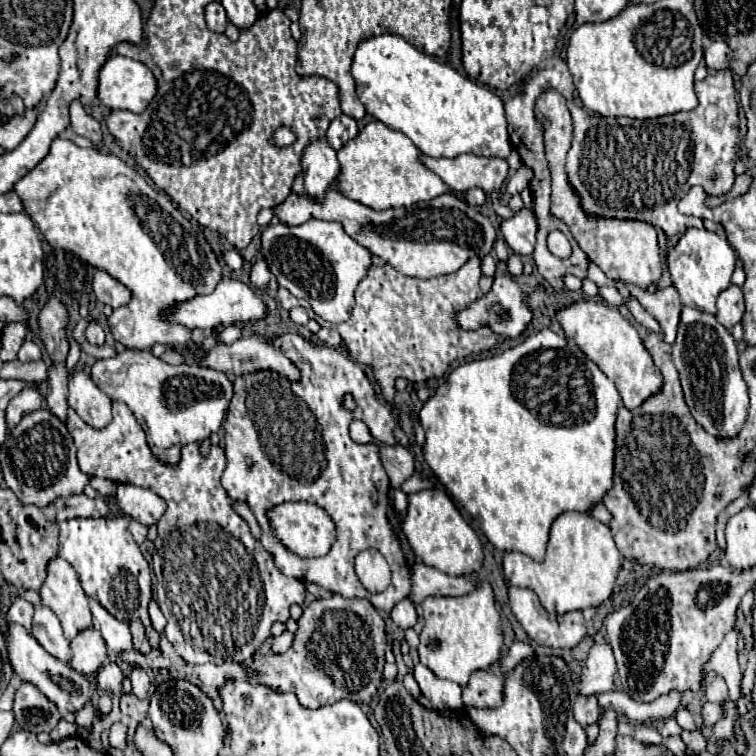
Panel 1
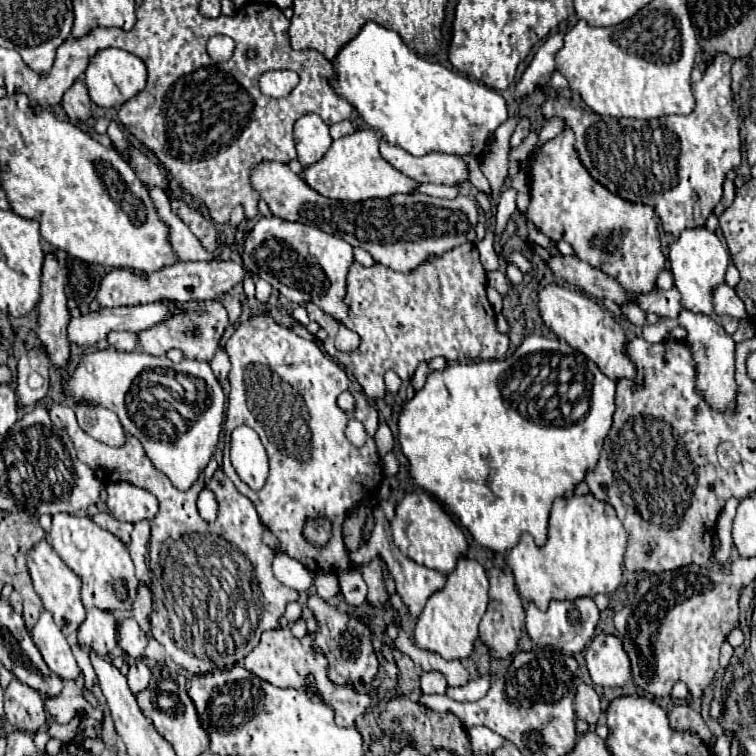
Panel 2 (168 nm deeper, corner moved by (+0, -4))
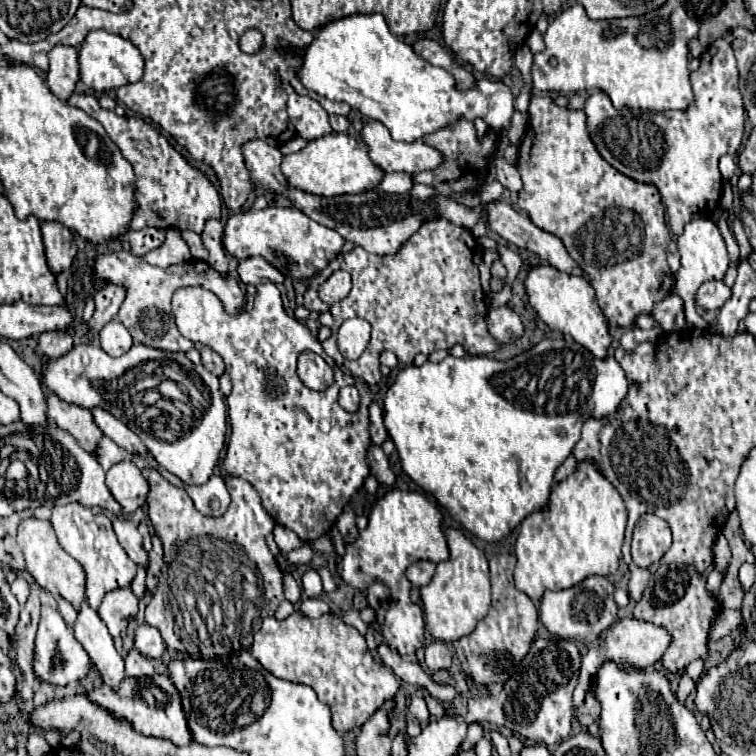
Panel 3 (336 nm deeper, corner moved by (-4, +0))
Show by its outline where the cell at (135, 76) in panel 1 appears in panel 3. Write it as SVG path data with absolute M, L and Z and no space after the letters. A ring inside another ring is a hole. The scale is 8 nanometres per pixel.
M92 30L88 32L88 36L84 38L84 42L78 48L78 64L80 64L80 80L100 92L124 86L128 82L138 82L142 78L142 70L144 70L144 60L140 50L124 40L118 34L110 34L106 30Z

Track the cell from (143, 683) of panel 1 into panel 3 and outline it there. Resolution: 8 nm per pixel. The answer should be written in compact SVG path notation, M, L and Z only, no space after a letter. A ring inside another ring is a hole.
M132 648L128 652L128 656L124 658L124 662L126 662L126 676L138 678L138 676L152 676L154 674L152 662L146 656L142 656L136 648Z

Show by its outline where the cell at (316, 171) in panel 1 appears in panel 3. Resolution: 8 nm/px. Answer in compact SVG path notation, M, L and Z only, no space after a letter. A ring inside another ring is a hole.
M292 92L288 96L286 112L290 116L290 122L296 124L296 132L308 142L332 132L328 122L328 112L310 96L300 96Z

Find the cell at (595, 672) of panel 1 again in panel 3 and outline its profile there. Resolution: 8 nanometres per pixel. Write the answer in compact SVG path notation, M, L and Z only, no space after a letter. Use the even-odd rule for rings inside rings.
M622 618L606 632L606 654L622 668L648 668L662 658L668 646L668 630L636 618Z

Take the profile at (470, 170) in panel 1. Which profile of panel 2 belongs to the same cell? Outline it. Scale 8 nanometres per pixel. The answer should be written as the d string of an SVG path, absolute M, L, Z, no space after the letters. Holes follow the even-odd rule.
M386 140L380 144L380 154L402 174L430 184L464 184L470 178L470 168L460 156L432 152L426 156L412 156L398 146L388 146Z

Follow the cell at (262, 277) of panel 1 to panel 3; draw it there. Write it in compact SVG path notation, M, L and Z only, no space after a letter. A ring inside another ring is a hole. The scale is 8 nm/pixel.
M260 284L254 298L254 308L242 310L238 316L226 314L220 298L206 290L204 286L184 286L174 292L172 308L176 314L176 324L184 338L200 342L222 356L226 372L232 380L232 394L226 398L228 418L230 418L230 440L226 446L224 470L228 476L238 476L250 482L262 498L262 506L274 518L274 522L294 530L302 540L314 540L326 534L336 518L340 516L344 504L350 496L364 484L370 468L366 464L366 450L370 446L368 434L368 406L372 402L370 388L360 378L340 370L336 362L322 350L320 342L310 334L310 330L296 318L288 316L282 306L280 290L276 284ZM312 350L320 354L334 368L334 384L324 392L314 392L302 384L296 374L296 360L300 352ZM342 386L356 386L360 390L362 402L358 412L350 414L338 404L338 390Z

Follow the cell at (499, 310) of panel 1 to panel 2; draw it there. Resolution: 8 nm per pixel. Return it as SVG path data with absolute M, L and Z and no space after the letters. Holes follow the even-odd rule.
M494 270L494 272L488 272L488 284L494 284L494 288L500 292L500 296L508 296L508 280L506 276L500 272L500 270Z

